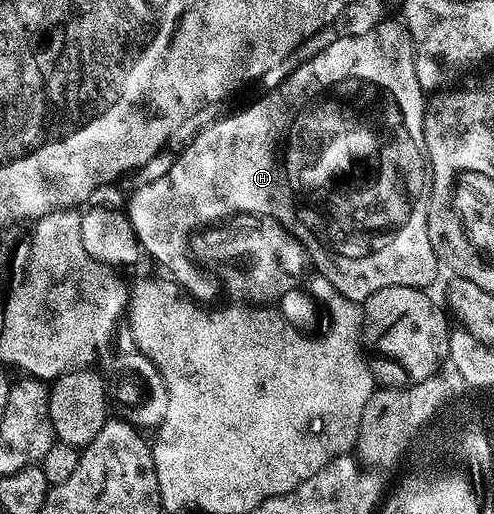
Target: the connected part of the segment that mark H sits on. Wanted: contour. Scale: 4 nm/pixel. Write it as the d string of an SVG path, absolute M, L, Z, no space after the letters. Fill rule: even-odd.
M382 22L372 28L367 34L358 36L338 35L337 40L327 46L322 53L315 55L305 65L299 66L286 78L281 85L261 94L254 104L249 104L239 112L217 121L215 124L207 124L202 127L196 138L184 149L178 151L174 158L174 165L163 178L158 178L146 184L137 184L134 192L127 196L127 215L133 232L137 236L142 253L150 256L164 275L180 291L185 291L186 297L194 301L213 300L219 296L219 284L211 278L208 271L197 268L195 261L189 257L189 244L185 239L196 228L204 229L206 226L225 222L228 216L236 212L246 212L249 218L268 218L285 228L305 248L308 263L317 267L317 272L322 281L333 291L338 292L344 300L363 302L371 294L375 294L384 288L391 286L411 286L422 290L428 289L429 283L437 276L439 261L437 251L429 241L427 230L427 214L429 213L429 186L431 173L429 170L429 155L425 153L425 114L427 111L427 93L419 86L419 78L415 78L415 62L413 61L413 39L409 37L409 31L404 23L389 24Z

